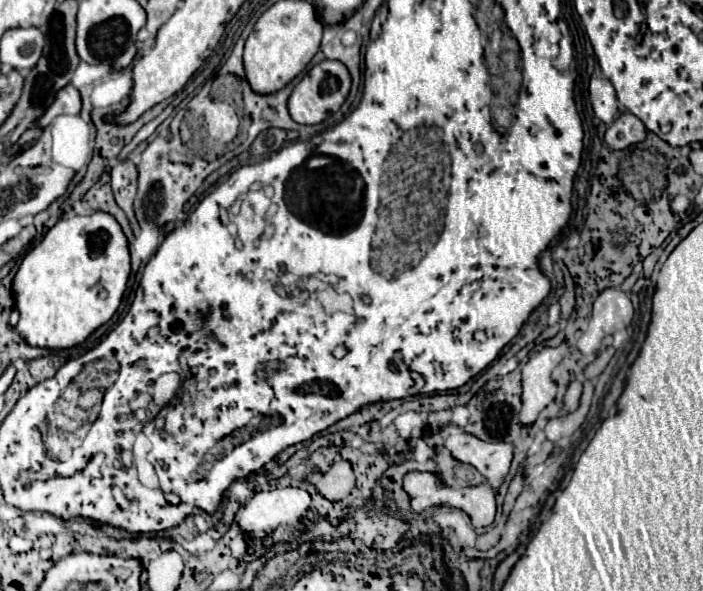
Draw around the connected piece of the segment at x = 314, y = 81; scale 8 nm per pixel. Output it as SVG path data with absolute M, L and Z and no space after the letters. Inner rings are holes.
M320 61L316 63L294 87L288 97L288 113L300 125L314 125L324 121L328 115L336 113L350 91L350 73L340 61Z

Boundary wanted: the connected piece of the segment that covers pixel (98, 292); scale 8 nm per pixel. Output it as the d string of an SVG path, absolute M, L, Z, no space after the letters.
M104 211L60 219L44 239L22 259L14 277L14 301L20 311L16 331L28 345L46 349L68 349L82 343L94 329L104 325L118 309L130 277L130 249L118 221Z

